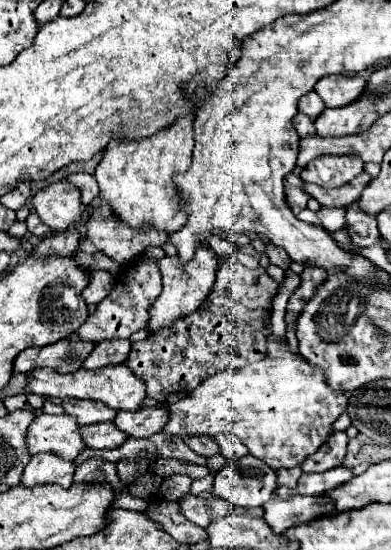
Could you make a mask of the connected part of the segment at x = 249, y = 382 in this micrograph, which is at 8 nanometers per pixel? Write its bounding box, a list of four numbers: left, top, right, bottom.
[164,335,348,469]

